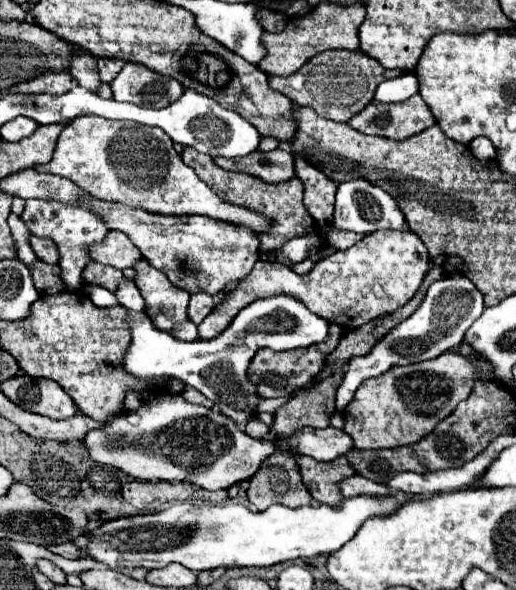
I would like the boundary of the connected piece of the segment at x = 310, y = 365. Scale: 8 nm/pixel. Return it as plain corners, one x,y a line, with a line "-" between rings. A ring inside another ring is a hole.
336,323
330,325
330,333
328,333
328,341
326,343
318,343
318,345
310,345
306,349
294,349
294,351
272,351
272,349
260,349
254,359
252,365
248,369
250,381
256,383
260,397
264,399
288,399
290,395
298,393
300,389
304,389
324,367
324,359
326,355
334,349
334,345
340,341
344,329

